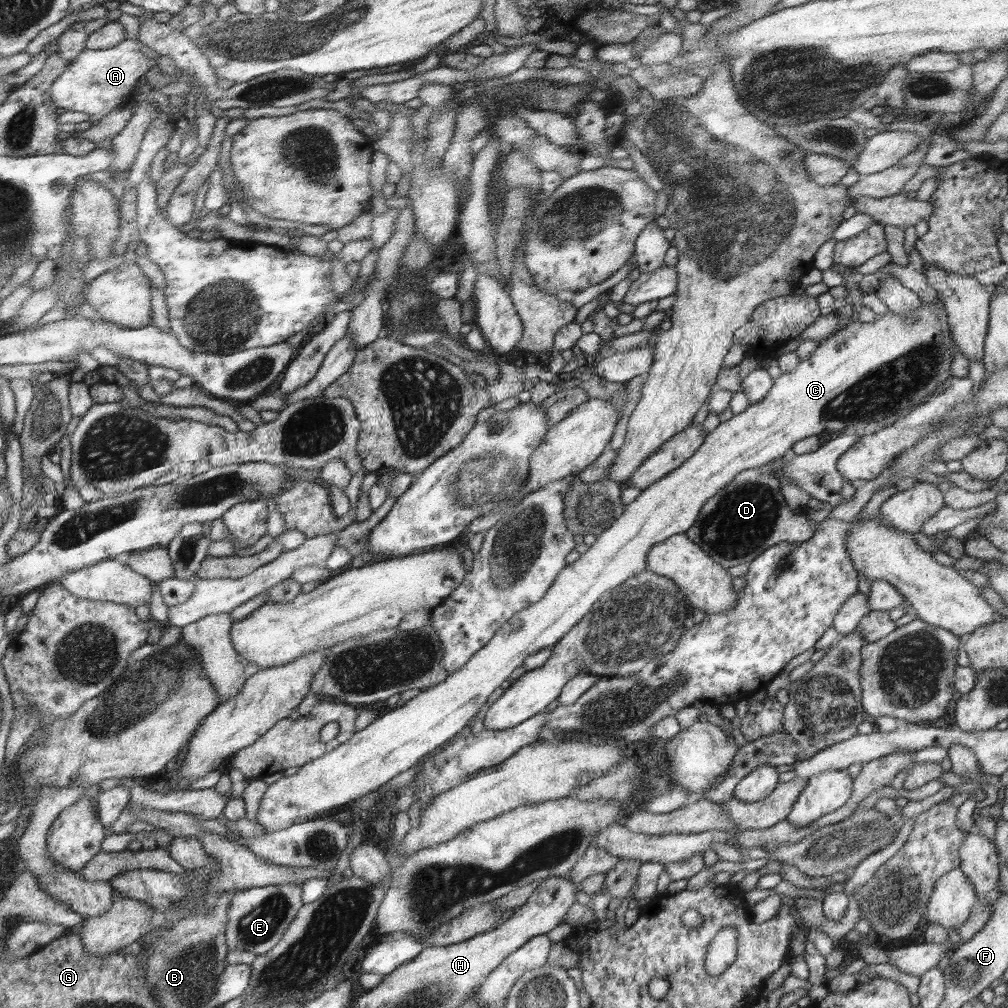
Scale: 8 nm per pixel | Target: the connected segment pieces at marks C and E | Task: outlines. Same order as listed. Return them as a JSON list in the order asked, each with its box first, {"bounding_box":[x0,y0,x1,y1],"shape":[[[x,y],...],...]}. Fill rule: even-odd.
[{"bounding_box":[258,296,954,832],"shape":[[[939,296],[938,299],[940,301],[937,305],[921,302],[921,308],[917,310],[919,314],[904,319],[889,312],[874,323],[850,320],[846,328],[822,340],[808,359],[800,361],[794,372],[782,373],[775,379],[772,388],[760,402],[750,404],[743,412],[733,414],[728,421],[721,422],[712,433],[708,433],[704,444],[686,463],[676,468],[669,476],[653,483],[639,494],[637,500],[626,505],[624,514],[597,536],[591,548],[581,554],[578,560],[568,563],[543,600],[516,613],[466,665],[454,670],[436,686],[407,700],[401,707],[395,706],[384,716],[378,717],[367,728],[358,730],[354,737],[332,752],[307,762],[299,767],[295,774],[283,776],[269,785],[260,801],[258,823],[266,832],[274,832],[286,830],[296,823],[318,819],[330,808],[367,796],[378,790],[382,784],[390,782],[400,772],[412,768],[422,756],[426,756],[428,752],[450,740],[454,734],[458,734],[489,696],[504,680],[509,680],[509,676],[516,668],[520,668],[528,657],[562,640],[591,612],[600,597],[617,589],[631,577],[646,571],[647,557],[652,548],[659,542],[666,541],[668,537],[688,532],[698,521],[707,502],[731,484],[740,473],[780,461],[789,456],[796,442],[819,436],[824,430],[851,429],[854,424],[866,418],[878,422],[894,413],[906,412],[928,400],[930,395],[939,393],[943,382],[952,376],[954,342],[943,300]]]},{"bounding_box":[227,883,302,956],"shape":[[[292,883],[250,887],[235,892],[227,915],[227,947],[231,950],[250,952],[256,956],[267,954],[283,940],[284,934],[294,923],[302,906],[302,887]]]}]

